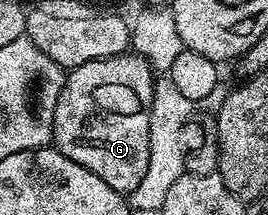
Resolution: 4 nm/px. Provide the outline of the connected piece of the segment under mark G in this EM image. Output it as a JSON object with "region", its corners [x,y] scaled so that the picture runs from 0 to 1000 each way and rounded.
{"region":[[[474,247],[272,316],[201,512],[198,679],[239,730],[358,805],[422,888],[481,898],[537,842],[560,726],[560,474],[578,335],[537,265]]]}

